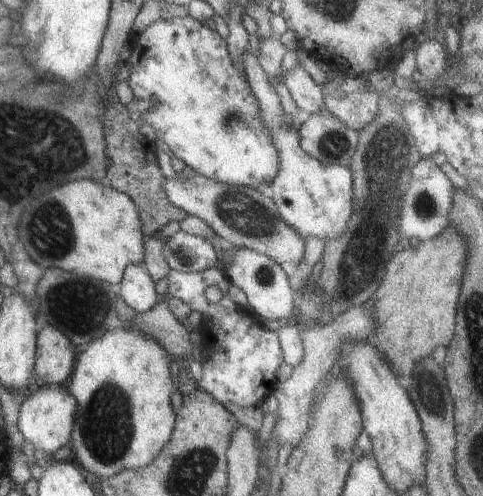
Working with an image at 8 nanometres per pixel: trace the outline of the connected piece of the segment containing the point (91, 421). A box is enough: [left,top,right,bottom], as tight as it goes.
[68,326,176,480]

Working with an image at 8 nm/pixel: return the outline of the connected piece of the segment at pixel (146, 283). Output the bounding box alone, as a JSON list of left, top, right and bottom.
[119,263,159,314]

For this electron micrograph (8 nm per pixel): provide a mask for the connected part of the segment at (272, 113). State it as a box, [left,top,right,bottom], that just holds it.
[241,50,354,242]

